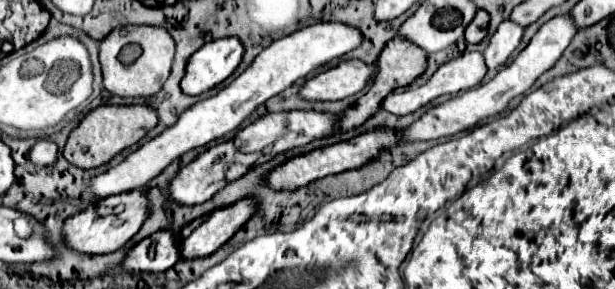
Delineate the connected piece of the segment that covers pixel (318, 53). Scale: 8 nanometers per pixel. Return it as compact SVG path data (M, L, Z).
M318 21L302 31L296 31L292 35L286 35L278 41L272 41L254 61L252 65L236 77L230 85L226 85L218 95L212 95L208 99L198 101L190 109L186 109L176 125L154 137L152 141L144 143L140 149L132 151L122 163L108 169L106 173L98 175L94 183L90 183L90 191L98 197L110 197L118 193L126 193L130 189L144 187L150 179L154 179L158 173L162 173L164 167L168 167L174 159L184 155L186 151L194 147L208 145L214 139L220 139L228 135L230 131L236 131L240 123L262 103L266 103L270 97L282 93L288 89L296 79L306 77L310 71L318 69L320 65L342 57L344 53L360 47L364 41L364 33L352 25L340 23L340 21Z

